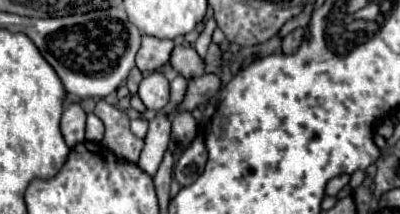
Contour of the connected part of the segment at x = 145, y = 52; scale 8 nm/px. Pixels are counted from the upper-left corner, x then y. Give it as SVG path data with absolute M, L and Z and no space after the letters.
M141 35L141 47L137 51L135 65L141 69L141 73L151 73L161 65L167 65L167 57L171 55L173 47L175 43L169 39Z

